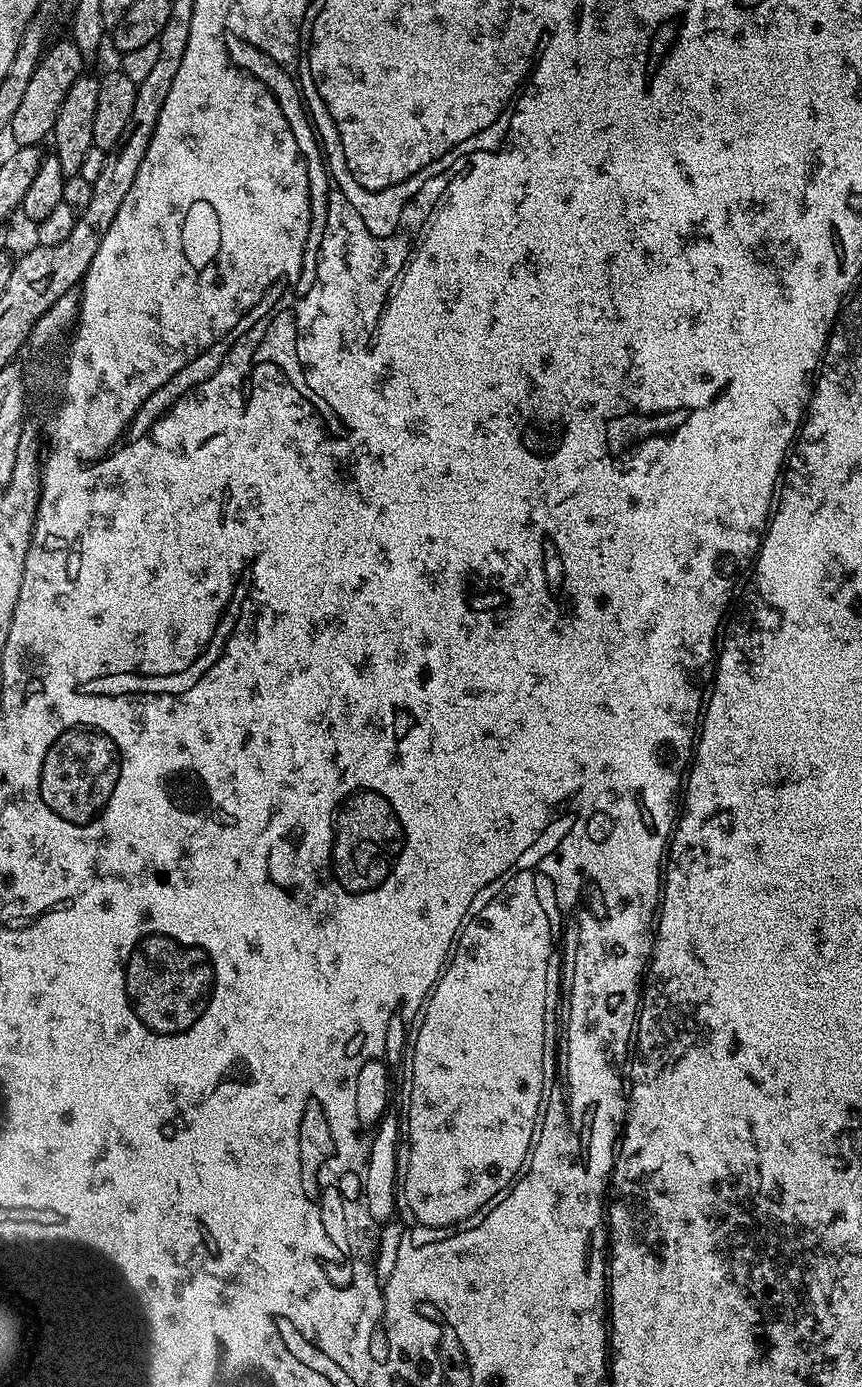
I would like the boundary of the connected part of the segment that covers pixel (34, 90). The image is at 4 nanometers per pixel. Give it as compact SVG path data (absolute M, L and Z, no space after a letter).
M64 38L64 40L58 41L57 44L49 43L45 47L38 66L26 86L22 102L18 106L18 110L14 110L10 136L17 140L15 142L17 145L36 146L41 143L39 140L47 141L51 137L52 127L58 118L58 110L62 106L62 98L66 98L66 90L70 90L70 86L74 86L74 82L85 71L84 60L86 60L85 53L78 50L78 46L71 38Z

